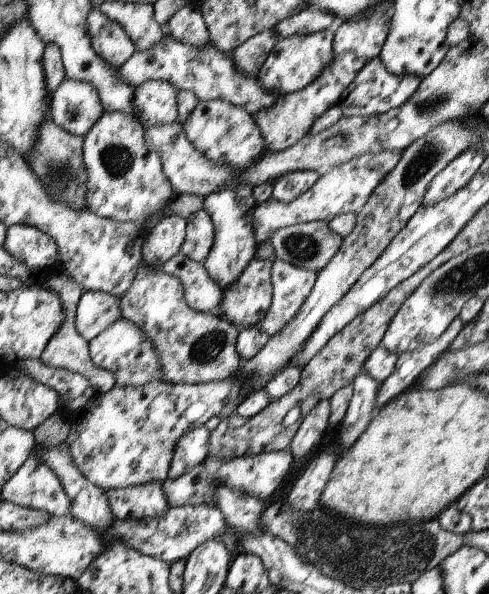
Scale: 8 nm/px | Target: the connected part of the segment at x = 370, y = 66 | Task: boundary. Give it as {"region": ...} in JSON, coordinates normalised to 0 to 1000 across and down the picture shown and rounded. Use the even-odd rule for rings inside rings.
{"region":[[[771,96],[757,101],[732,121],[732,126],[724,131],[724,138],[708,148],[706,158],[691,168],[691,177],[697,180],[699,192],[706,197],[773,194],[820,178],[847,160],[857,145],[861,145],[861,133],[855,128],[812,128],[789,114],[777,96]]]}

